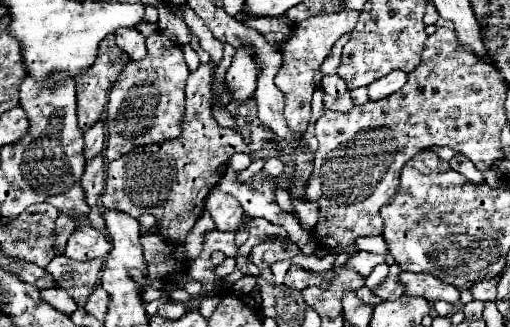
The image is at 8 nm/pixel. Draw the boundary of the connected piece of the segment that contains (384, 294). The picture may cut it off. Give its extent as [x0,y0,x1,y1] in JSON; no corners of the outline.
[373,264,403,300]

